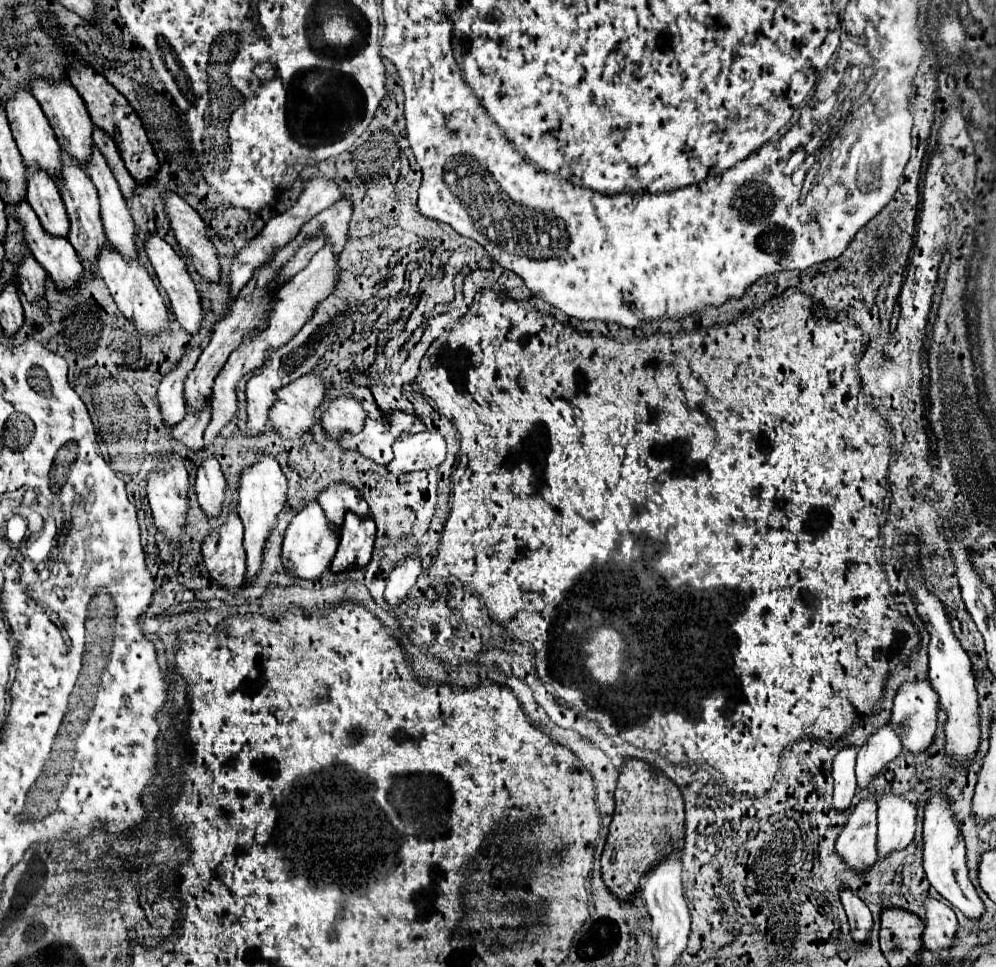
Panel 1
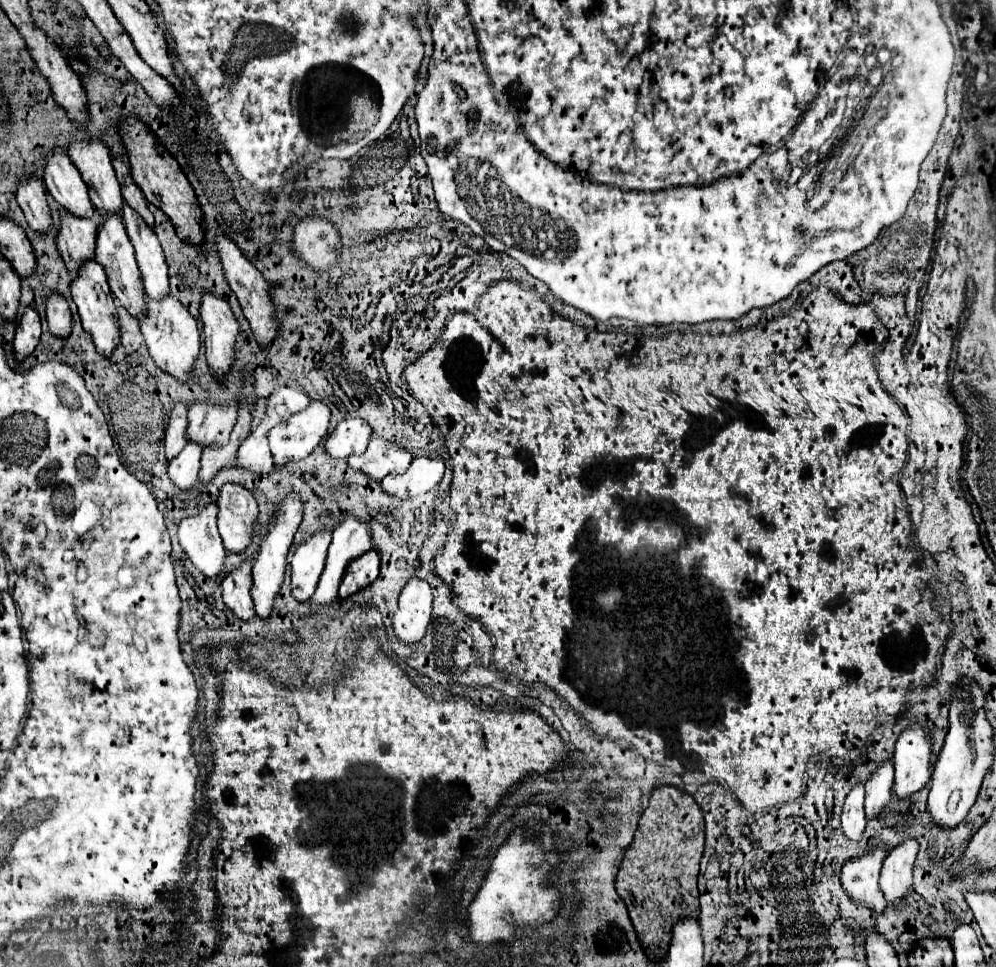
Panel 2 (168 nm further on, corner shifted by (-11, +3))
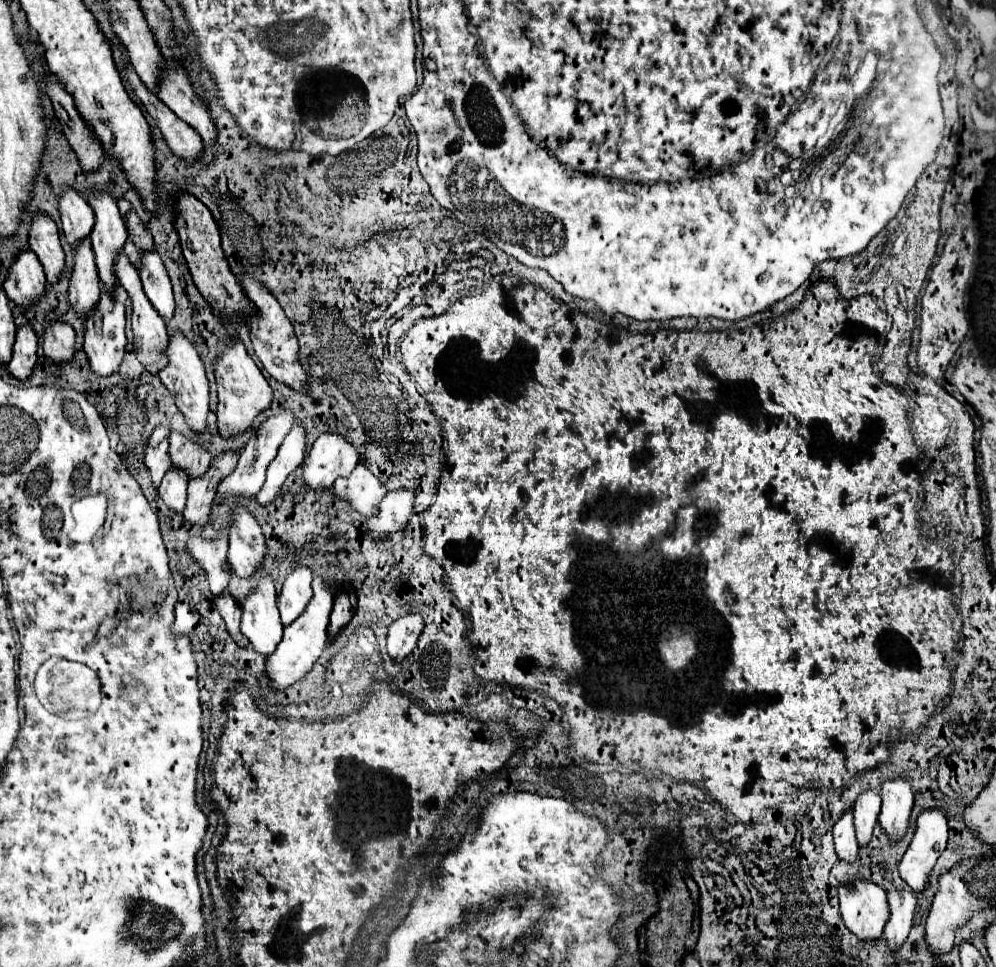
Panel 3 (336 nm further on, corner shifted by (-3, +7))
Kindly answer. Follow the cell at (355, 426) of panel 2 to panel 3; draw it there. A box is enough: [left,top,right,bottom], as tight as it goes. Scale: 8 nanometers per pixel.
[303,435,359,489]

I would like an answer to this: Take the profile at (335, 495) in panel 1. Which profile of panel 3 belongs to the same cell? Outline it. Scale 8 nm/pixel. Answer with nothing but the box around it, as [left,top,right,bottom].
[265,577,335,691]

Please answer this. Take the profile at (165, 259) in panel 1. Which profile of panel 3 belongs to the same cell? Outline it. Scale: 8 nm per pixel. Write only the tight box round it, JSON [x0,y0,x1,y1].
[215,341,273,439]

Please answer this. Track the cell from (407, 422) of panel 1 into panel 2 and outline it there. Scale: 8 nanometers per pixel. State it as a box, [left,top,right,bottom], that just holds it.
[347,437,413,481]

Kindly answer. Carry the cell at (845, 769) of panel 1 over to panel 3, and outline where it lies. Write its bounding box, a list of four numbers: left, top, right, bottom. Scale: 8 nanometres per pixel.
[833,813,857,863]

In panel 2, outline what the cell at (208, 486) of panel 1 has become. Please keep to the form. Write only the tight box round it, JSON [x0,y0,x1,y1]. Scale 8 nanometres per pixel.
[217,483,257,553]

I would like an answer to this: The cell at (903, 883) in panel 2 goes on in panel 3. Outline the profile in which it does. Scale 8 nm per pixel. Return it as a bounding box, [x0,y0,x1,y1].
[885,891,917,951]

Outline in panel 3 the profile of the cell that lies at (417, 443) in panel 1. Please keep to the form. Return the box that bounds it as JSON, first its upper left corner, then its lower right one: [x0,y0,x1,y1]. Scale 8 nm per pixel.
[367,491,413,541]

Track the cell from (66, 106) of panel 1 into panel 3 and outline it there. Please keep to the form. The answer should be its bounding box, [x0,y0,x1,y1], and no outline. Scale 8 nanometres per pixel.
[87,191,127,293]

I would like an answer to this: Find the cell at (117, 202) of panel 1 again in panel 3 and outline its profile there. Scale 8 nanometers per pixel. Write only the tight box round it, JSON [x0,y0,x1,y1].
[139,253,175,321]

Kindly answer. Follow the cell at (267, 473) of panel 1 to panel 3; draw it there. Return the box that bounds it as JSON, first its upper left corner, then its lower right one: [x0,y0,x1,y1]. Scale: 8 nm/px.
[241,577,283,655]

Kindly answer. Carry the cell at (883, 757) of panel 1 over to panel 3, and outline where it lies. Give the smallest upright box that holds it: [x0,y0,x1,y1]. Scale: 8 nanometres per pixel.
[853,791,881,847]

